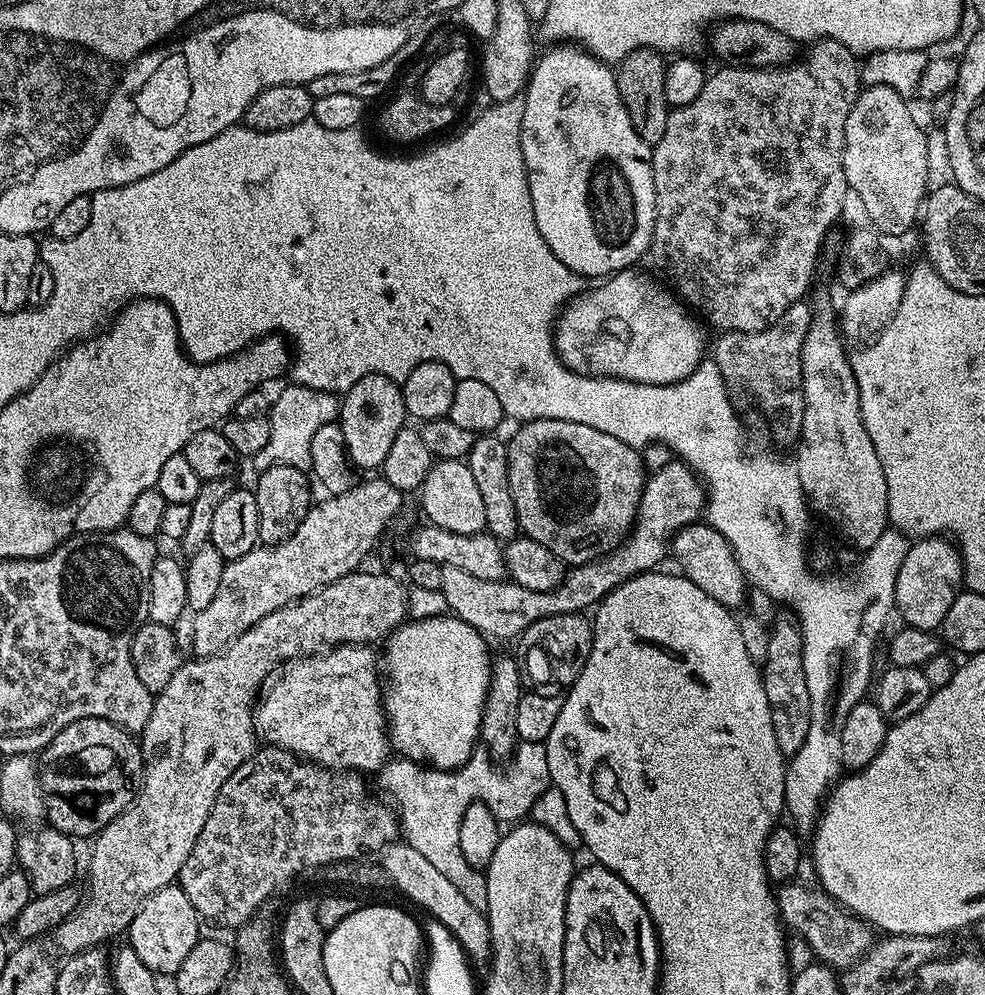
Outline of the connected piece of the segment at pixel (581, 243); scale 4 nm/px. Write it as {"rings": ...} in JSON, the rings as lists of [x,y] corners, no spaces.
{"rings":[[[552,46],[548,53],[541,55],[537,59],[532,75],[528,77],[528,87],[523,95],[524,113],[522,114],[522,158],[526,166],[526,174],[528,175],[528,185],[530,186],[530,198],[534,202],[534,222],[538,226],[538,230],[542,234],[542,238],[546,238],[546,246],[550,246],[550,250],[554,250],[554,254],[558,254],[558,262],[562,262],[566,266],[570,266],[570,270],[574,270],[582,278],[588,276],[600,276],[596,278],[607,278],[617,272],[624,271],[625,268],[631,268],[639,265],[639,260],[645,259],[646,253],[652,247],[652,231],[654,230],[654,222],[656,221],[656,195],[654,194],[654,174],[652,173],[652,148],[640,137],[638,130],[634,130],[634,122],[630,122],[630,114],[626,114],[626,106],[622,102],[622,98],[618,94],[618,86],[616,85],[615,71],[605,61],[599,60],[597,56],[593,56],[591,52],[580,46]]]}

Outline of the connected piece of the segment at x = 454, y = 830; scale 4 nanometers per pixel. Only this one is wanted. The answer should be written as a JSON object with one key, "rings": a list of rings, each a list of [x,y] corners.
{"rings":[[[517,743],[516,751],[512,753],[504,767],[493,760],[487,747],[480,746],[470,754],[470,758],[461,768],[454,768],[451,772],[444,772],[440,768],[429,768],[414,760],[392,758],[378,773],[381,786],[392,795],[391,803],[398,813],[398,828],[403,839],[410,846],[414,846],[414,850],[418,850],[418,854],[426,857],[445,878],[450,878],[450,882],[454,882],[454,886],[458,886],[458,890],[462,890],[466,902],[470,902],[475,908],[481,910],[488,907],[486,875],[481,869],[472,868],[462,854],[462,814],[466,814],[466,810],[471,804],[485,804],[495,814],[497,820],[520,822],[531,813],[534,802],[538,798],[542,798],[544,791],[552,787],[550,765],[546,762],[546,750],[543,744]]]}

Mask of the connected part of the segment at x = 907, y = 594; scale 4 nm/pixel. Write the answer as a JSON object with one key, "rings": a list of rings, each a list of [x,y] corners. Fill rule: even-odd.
{"rings":[[[944,538],[917,539],[906,558],[902,558],[902,570],[898,570],[895,611],[907,627],[935,633],[963,588],[964,574],[957,549]]]}

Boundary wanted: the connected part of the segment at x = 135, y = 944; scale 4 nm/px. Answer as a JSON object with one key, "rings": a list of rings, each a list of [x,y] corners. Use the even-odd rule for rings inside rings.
{"rings":[[[169,886],[146,898],[138,914],[134,914],[134,922],[128,927],[126,940],[151,972],[175,974],[186,962],[190,950],[194,950],[201,940],[200,924],[202,917],[194,910],[190,898],[186,898],[178,886]]]}

